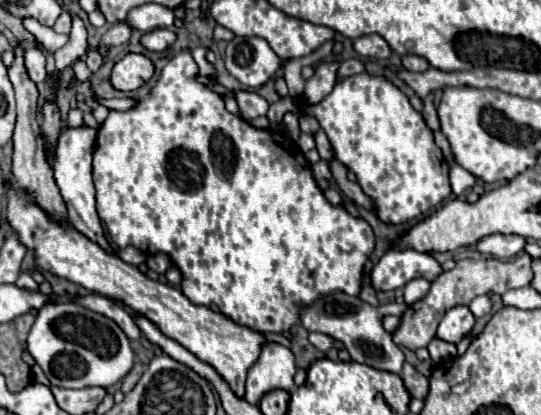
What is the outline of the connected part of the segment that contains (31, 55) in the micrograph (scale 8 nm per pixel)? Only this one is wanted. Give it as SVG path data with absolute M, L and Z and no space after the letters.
M38 47L26 49L26 69L36 85L44 83L44 79L46 79L46 55Z

